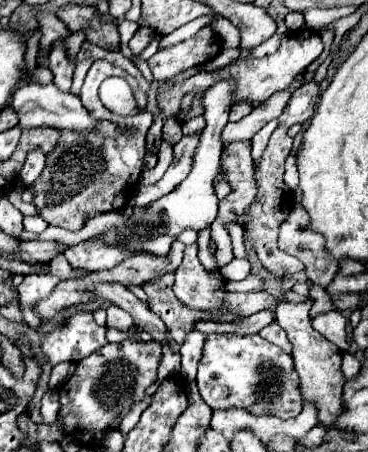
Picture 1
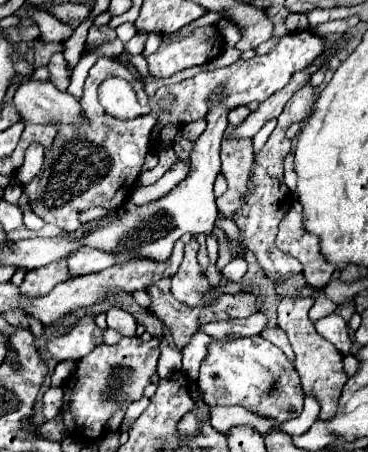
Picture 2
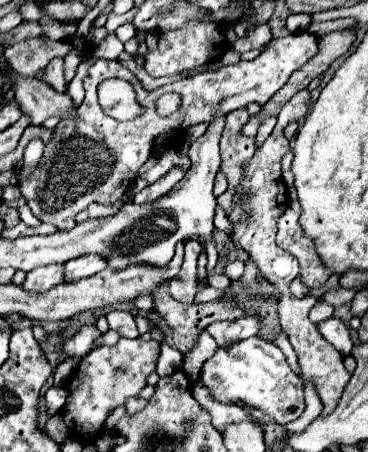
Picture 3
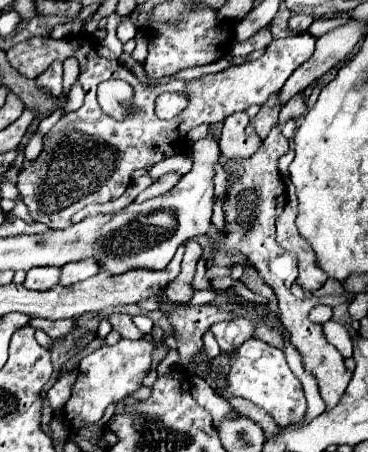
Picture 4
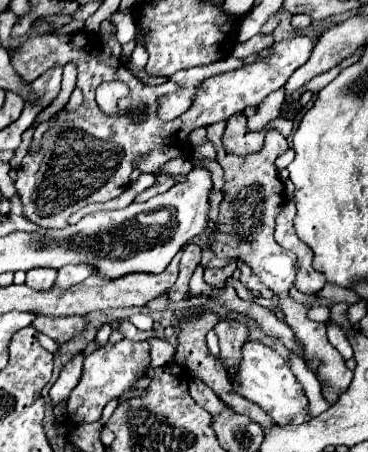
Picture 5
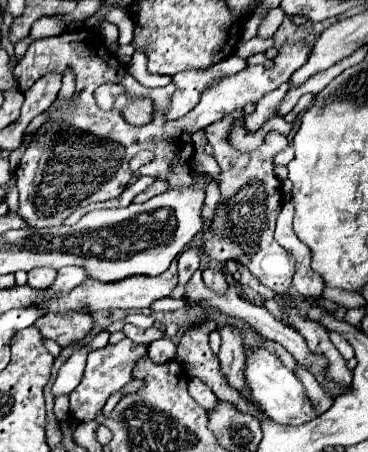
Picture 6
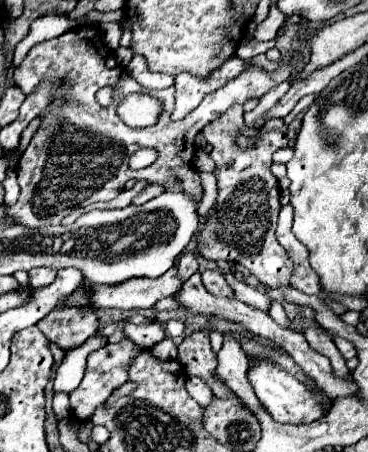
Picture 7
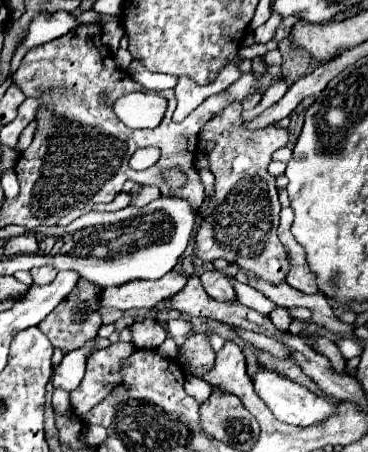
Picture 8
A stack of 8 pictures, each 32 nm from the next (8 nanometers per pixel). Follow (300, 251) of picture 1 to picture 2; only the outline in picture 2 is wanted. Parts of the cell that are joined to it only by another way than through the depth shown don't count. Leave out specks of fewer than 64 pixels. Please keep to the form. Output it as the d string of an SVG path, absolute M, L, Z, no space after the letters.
M294 202L290 212L280 222L276 244L280 250L292 254L302 262L302 272L306 276L306 284L310 286L326 286L336 272L336 268L332 268L332 264L328 264L320 252L320 238L304 232L304 210L298 202Z

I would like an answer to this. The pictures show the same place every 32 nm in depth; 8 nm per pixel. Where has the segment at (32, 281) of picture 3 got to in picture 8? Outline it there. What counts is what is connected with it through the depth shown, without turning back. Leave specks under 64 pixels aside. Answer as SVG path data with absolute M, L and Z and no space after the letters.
M44 266L44 268L32 268L30 274L32 274L32 280L34 280L36 286L44 286L44 284L50 284L56 278L58 270L52 268L52 266Z

